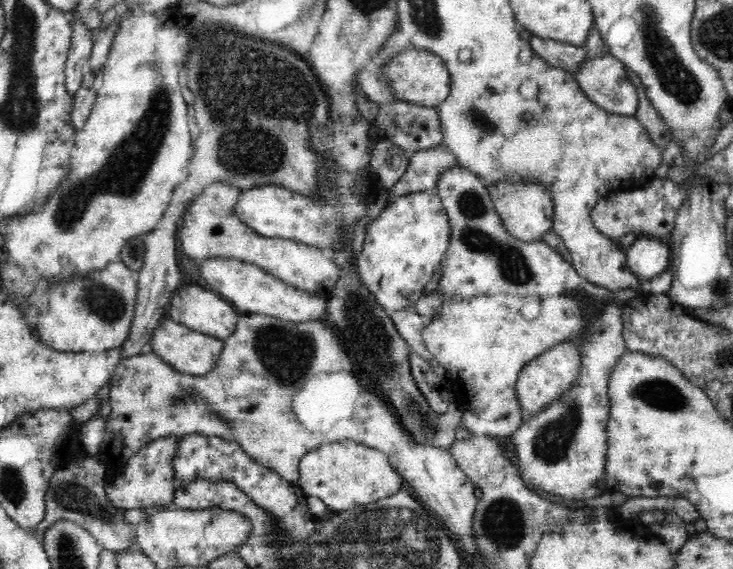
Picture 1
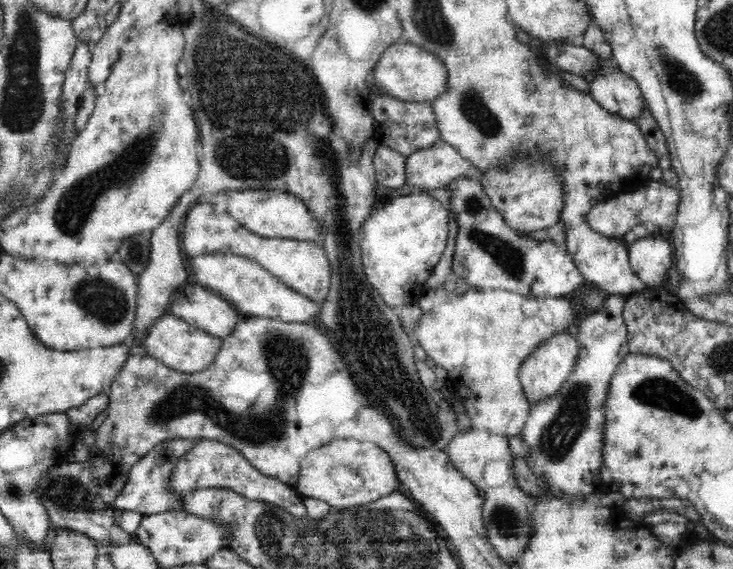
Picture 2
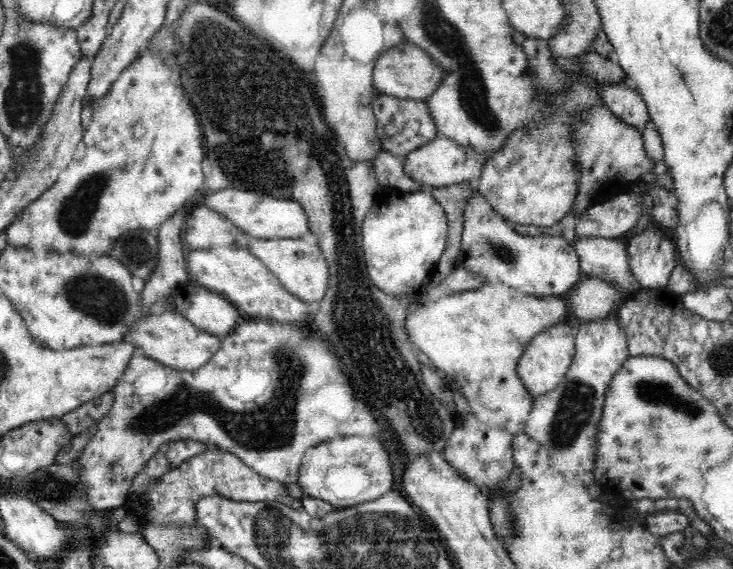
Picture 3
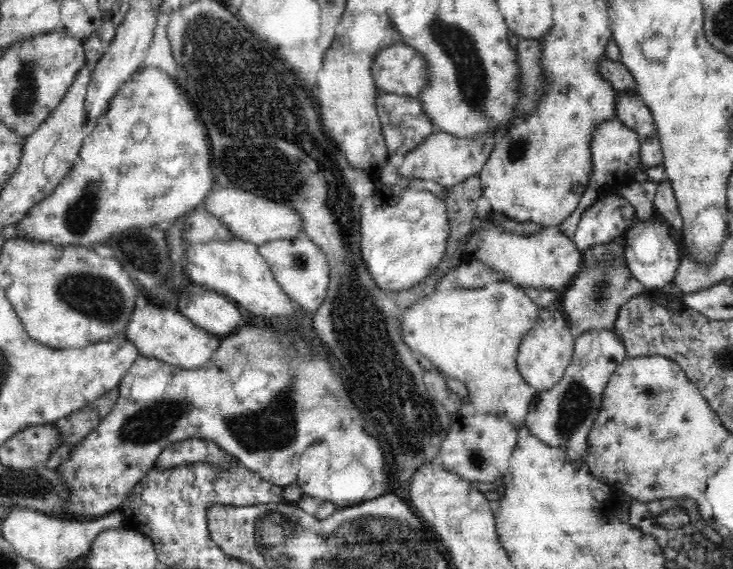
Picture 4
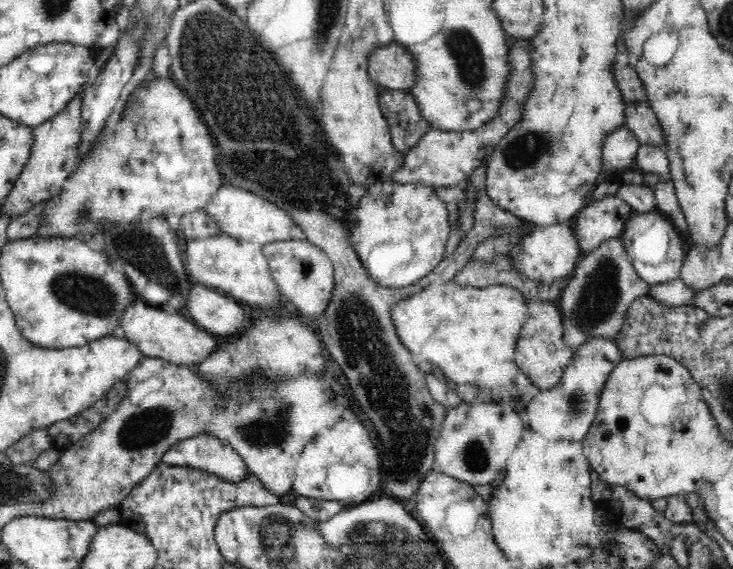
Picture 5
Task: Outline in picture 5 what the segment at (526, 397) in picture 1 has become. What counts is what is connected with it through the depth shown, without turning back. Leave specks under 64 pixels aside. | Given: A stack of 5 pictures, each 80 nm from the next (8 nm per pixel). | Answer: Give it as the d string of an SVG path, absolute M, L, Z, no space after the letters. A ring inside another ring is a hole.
M526 300L529 312L516 342L515 363L534 386L545 390L556 386L565 368L573 359L573 348L564 341L563 319L560 310L551 302Z

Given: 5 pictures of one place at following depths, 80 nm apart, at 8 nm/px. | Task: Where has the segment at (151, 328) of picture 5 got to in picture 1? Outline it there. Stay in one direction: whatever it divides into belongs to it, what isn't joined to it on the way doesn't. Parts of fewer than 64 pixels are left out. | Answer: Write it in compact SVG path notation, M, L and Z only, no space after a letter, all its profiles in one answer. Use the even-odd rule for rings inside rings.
M165 317L155 328L150 344L152 351L156 355L160 355L164 362L168 363L178 372L192 376L204 376L204 374L208 374L216 366L224 341L196 332L195 330L190 330L187 326L174 323L171 319Z

